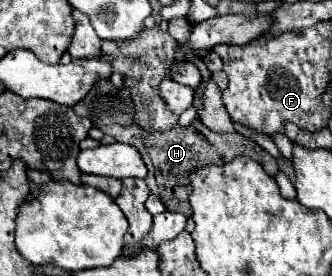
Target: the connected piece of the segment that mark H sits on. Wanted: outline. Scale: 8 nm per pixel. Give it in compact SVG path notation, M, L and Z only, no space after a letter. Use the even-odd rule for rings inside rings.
M195 118L189 126L179 126L165 130L165 132L145 132L143 134L143 142L145 142L145 150L155 166L155 178L157 178L157 186L159 186L159 196L165 204L165 208L169 212L181 212L185 216L191 216L191 206L189 206L189 172L201 166L209 166L209 164L227 164L231 162L235 156L247 156L255 162L259 162L263 166L263 170L269 176L275 176L279 172L277 160L265 152L257 142L241 136L241 134L217 134L211 132L209 128L205 128L199 118Z

